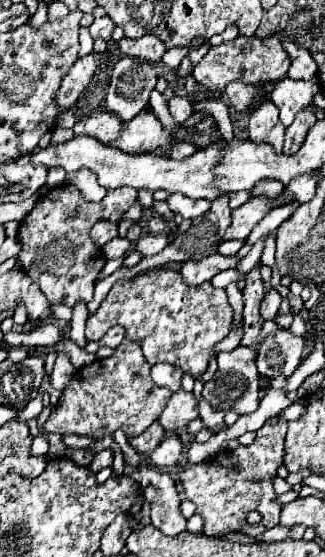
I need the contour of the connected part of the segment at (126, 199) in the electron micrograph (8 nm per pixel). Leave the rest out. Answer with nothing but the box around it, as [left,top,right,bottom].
[17,184,137,306]

